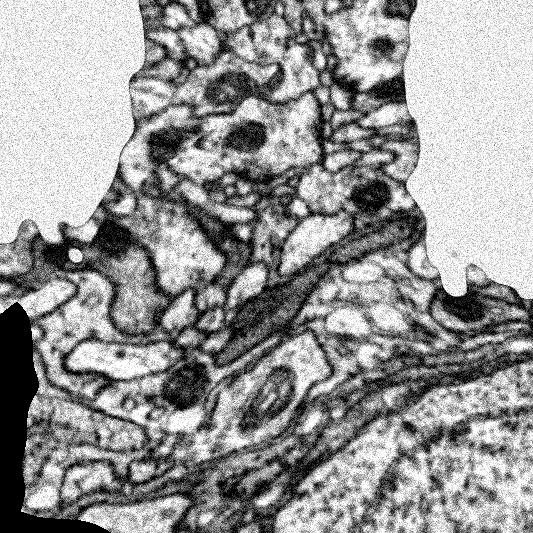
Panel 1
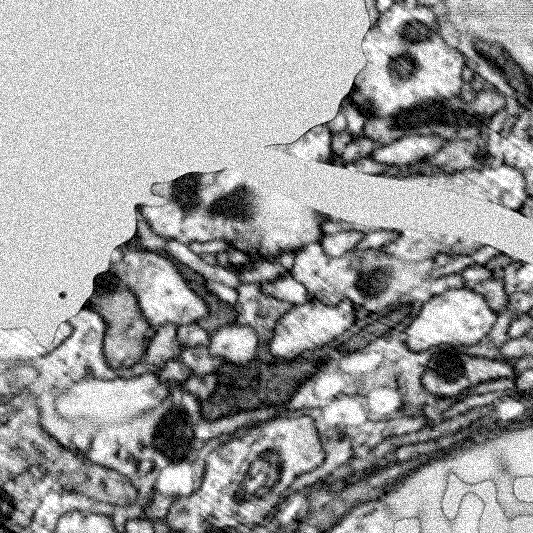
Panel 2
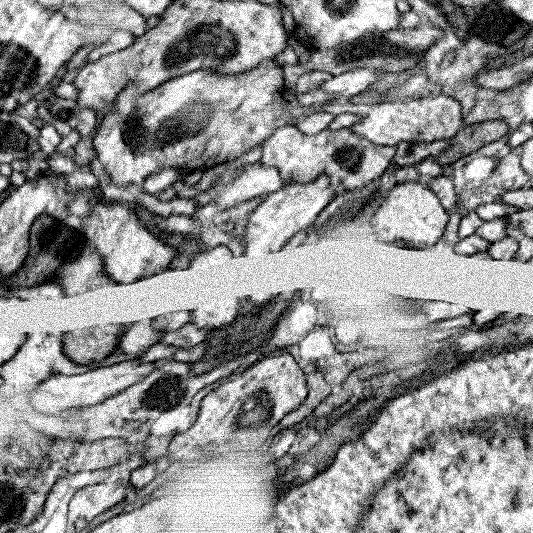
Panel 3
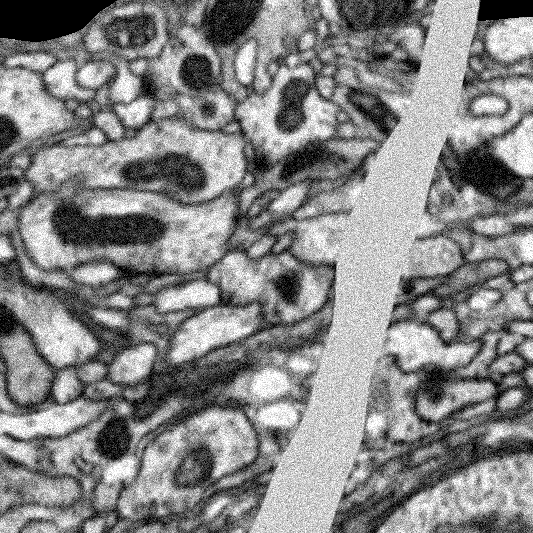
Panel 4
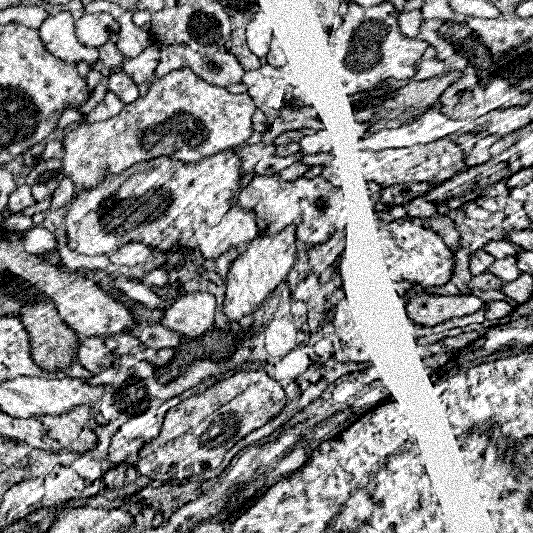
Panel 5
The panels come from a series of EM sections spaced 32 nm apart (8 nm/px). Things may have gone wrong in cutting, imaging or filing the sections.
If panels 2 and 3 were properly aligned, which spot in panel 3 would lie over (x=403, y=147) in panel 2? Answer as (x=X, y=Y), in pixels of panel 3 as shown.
(x=351, y=78)

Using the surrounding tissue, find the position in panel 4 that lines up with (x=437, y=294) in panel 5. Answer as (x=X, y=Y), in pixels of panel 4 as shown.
(x=453, y=382)

